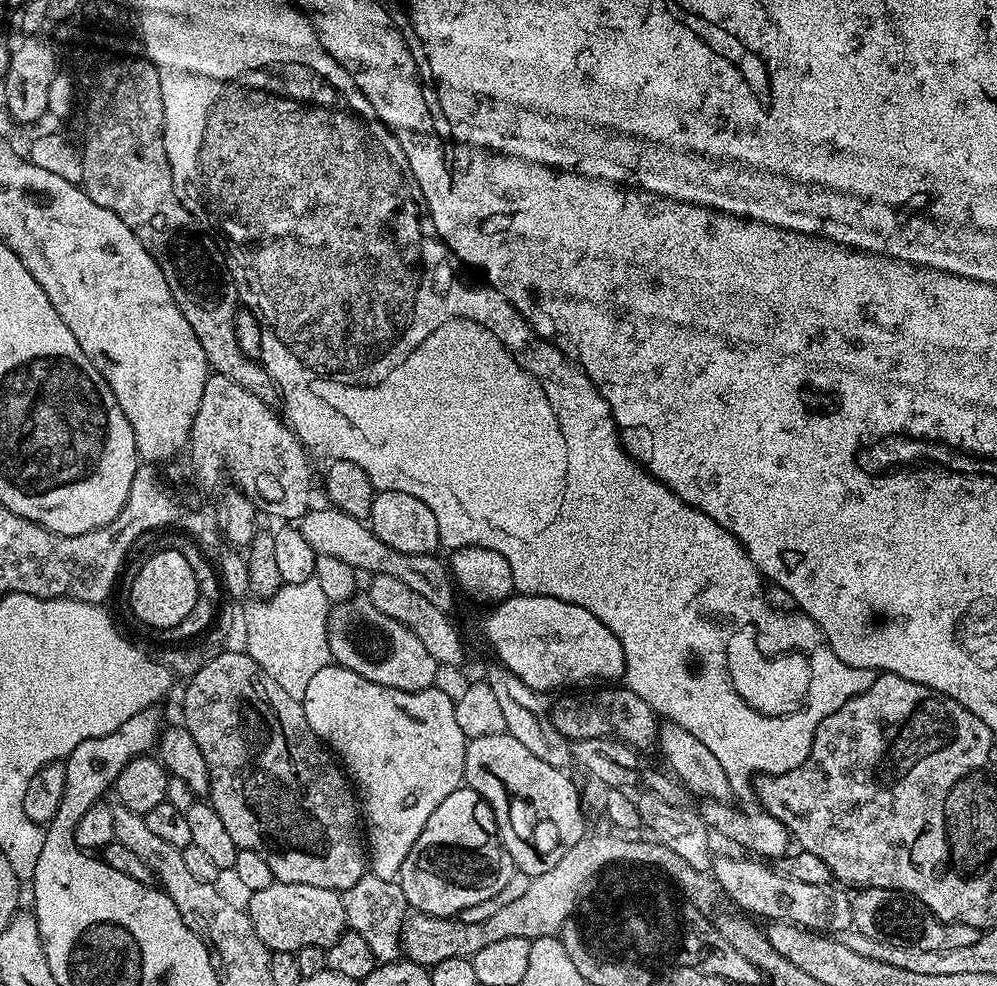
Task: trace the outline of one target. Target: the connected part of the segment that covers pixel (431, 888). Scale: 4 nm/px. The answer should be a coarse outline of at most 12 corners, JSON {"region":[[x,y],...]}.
{"region":[[446,794],[400,867],[409,909],[456,918],[506,890],[514,865]]}

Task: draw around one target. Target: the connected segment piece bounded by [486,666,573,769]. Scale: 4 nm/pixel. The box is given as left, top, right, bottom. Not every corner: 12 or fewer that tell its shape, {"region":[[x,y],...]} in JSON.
{"region":[[495,666],[487,684],[506,731],[542,762],[567,769],[571,743],[549,697]]}

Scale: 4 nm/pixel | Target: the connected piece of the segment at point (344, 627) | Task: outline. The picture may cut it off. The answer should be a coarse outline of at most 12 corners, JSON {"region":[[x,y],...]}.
{"region":[[367,595],[329,611],[335,663],[421,692],[437,662],[414,630]]}

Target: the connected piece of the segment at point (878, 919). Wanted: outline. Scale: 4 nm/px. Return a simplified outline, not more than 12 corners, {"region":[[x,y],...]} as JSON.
{"region":[[861,888],[852,928],[874,942],[955,950],[981,929],[903,892]]}

